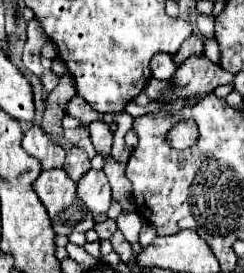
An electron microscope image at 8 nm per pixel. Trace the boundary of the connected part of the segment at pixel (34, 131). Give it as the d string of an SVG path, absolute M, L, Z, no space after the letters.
M32 125L22 139L22 147L36 157L44 169L54 169L54 167L62 167L66 151L58 145L54 145L52 137L40 127L40 125Z

